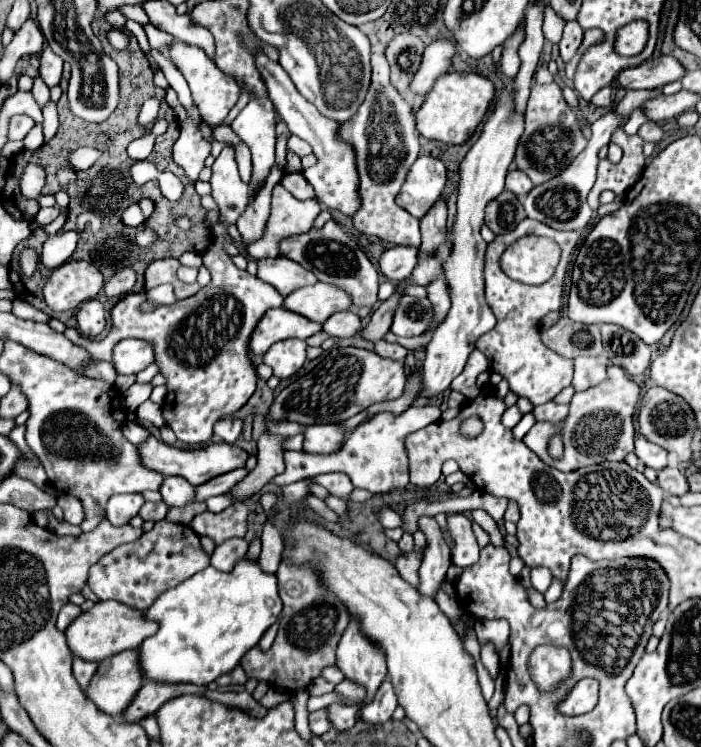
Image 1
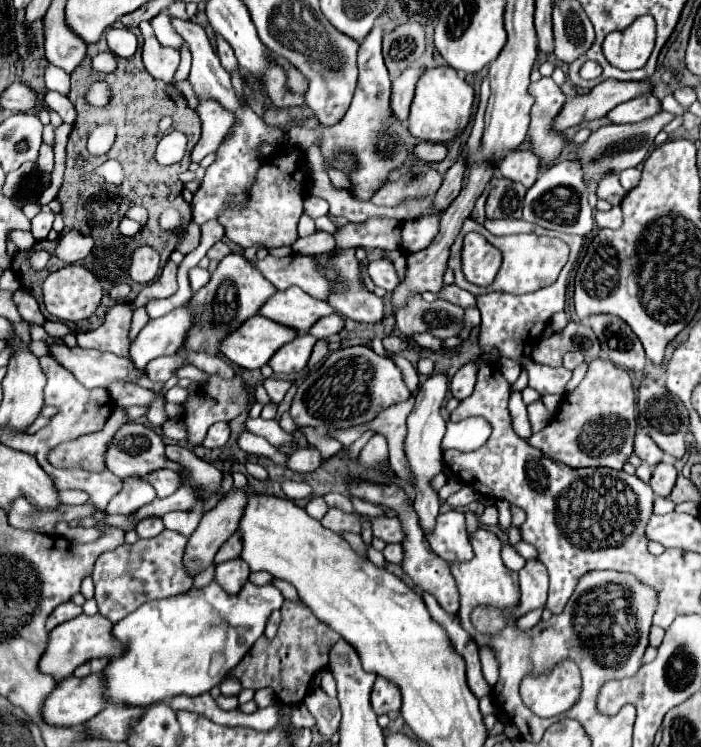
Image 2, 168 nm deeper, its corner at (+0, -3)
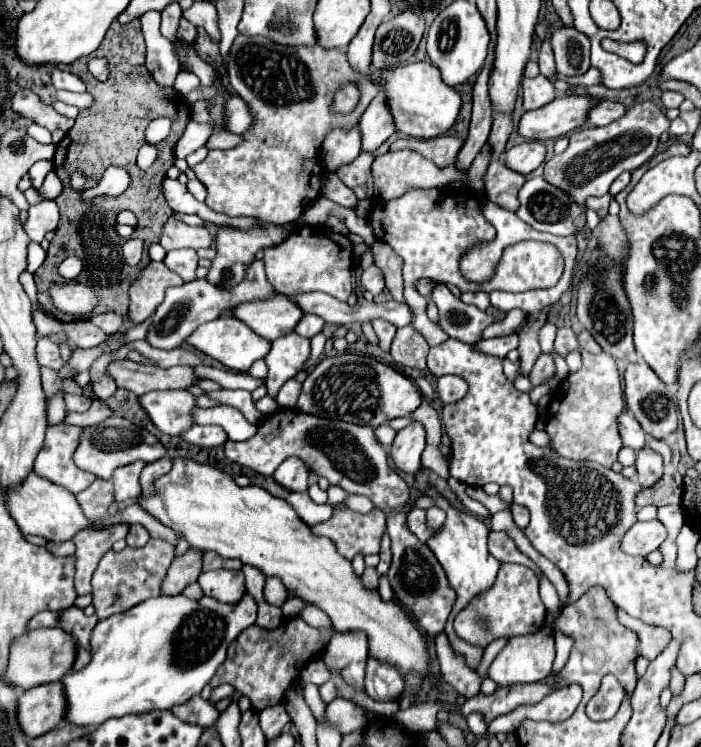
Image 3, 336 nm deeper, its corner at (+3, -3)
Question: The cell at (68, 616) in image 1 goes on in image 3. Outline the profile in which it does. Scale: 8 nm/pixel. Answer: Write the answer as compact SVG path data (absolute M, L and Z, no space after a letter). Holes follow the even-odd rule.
M40 612L28 622L28 630L36 628L52 628L58 624L58 612Z

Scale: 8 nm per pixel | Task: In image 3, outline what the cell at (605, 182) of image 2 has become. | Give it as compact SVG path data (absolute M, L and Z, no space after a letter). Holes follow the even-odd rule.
M610 194L600 196L600 198L588 198L588 200L586 200L586 206L592 208L592 210L598 214L598 218L604 218L604 216L608 214L608 204L610 204L610 200L612 200Z

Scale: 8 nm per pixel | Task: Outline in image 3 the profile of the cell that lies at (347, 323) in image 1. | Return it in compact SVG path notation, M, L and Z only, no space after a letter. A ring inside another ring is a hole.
M304 314L304 318L296 324L294 332L304 336L304 338L312 338L318 332L322 332L322 328L324 328L324 320L322 318L318 318L316 314Z

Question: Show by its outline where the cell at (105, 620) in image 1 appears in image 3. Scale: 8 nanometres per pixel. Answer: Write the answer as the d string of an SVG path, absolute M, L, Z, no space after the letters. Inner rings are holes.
M56 626L56 628L32 630L28 634L24 634L24 638L12 640L8 666L4 670L2 680L18 690L20 688L28 690L28 688L40 686L40 684L58 682L64 674L68 674L72 670L74 656L76 656L76 642L72 642L72 636L66 634L62 628Z

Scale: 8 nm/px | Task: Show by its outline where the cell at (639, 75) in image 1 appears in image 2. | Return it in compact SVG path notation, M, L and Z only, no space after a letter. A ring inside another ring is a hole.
M603 80L589 94L577 96L563 106L559 118L555 120L555 130L567 130L571 126L577 126L583 120L603 118L617 104L649 92L651 92L651 80L647 82Z

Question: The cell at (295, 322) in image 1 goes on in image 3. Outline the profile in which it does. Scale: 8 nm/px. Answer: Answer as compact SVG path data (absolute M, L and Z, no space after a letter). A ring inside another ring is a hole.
M218 318L212 320L200 328L196 328L196 332L192 332L192 336L186 342L188 346L196 348L198 352L218 360L220 364L224 364L228 370L236 370L236 372L246 372L256 360L264 358L270 350L270 342L266 342L264 338L256 336L248 326L244 326L240 320L236 318Z

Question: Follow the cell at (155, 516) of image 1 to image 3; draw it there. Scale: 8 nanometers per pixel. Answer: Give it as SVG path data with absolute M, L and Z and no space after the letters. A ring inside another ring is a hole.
M130 524L128 536L126 536L126 544L128 544L130 548L140 548L140 546L144 546L148 540L150 540L150 534L148 534L148 530L146 530L144 526L140 526L140 524Z

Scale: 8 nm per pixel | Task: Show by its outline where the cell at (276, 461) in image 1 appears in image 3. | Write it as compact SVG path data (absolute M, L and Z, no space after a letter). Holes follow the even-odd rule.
M190 548L184 556L174 558L174 562L168 568L168 574L162 582L162 594L164 596L176 596L182 594L182 590L196 582L200 576L200 550Z

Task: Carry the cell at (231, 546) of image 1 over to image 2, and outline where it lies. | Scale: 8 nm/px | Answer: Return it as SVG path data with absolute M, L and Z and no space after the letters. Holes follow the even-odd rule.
M241 558L227 560L223 564L217 564L215 568L215 582L229 594L237 594L247 576L249 576L249 566Z

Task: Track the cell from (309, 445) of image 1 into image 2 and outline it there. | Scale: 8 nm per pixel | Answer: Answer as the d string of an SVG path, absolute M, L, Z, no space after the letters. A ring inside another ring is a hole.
M315 446L297 448L287 460L287 468L295 472L311 472L311 470L317 470L321 464L323 464L323 456Z

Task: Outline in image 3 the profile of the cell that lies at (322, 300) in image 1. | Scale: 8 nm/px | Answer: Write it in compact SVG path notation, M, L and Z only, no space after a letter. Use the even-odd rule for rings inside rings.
M276 294L274 298L262 302L240 304L234 310L234 318L244 322L250 330L268 342L290 334L302 316L304 314L300 314L300 308L284 294Z

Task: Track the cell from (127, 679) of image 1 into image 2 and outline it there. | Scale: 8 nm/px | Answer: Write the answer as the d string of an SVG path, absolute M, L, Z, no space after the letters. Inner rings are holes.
M91 674L87 678L67 678L61 680L59 686L51 692L51 696L43 704L43 718L47 724L55 726L81 726L83 722L95 718L107 702L103 702L103 682L99 682L99 674Z

